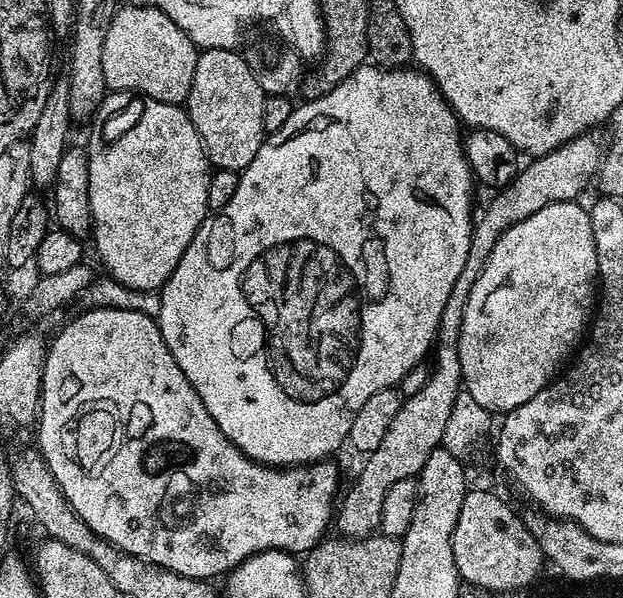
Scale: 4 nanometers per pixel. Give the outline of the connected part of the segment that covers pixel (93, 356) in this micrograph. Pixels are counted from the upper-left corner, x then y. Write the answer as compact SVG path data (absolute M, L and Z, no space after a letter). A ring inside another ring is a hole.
M87 308L87 313L79 315L75 321L70 321L58 334L54 337L54 342L49 342L46 350L46 365L42 369L42 399L40 402L40 412L36 418L36 430L38 429L37 448L42 454L42 458L48 463L48 467L52 471L52 475L56 479L56 483L60 483L60 491L64 491L66 502L72 507L72 511L76 511L76 515L80 515L80 519L84 519L84 523L88 523L88 527L92 527L92 531L96 535L100 535L108 543L112 543L116 547L120 547L124 551L128 551L132 555L142 557L146 561L156 563L160 567L168 567L172 571L176 571L180 575L188 575L199 579L215 579L221 578L230 572L231 569L237 568L242 561L247 560L250 556L257 553L268 551L269 549L278 549L280 552L286 552L293 555L305 555L327 536L326 528L332 525L332 510L336 505L338 493L338 469L333 464L333 460L311 461L308 465L291 465L289 467L275 467L272 465L262 465L258 461L253 461L250 457L242 454L238 448L233 445L224 435L224 431L220 431L220 427L216 427L216 419L212 419L212 415L208 415L208 407L204 407L204 403L200 399L200 395L196 395L196 391L192 387L192 383L188 383L188 379L184 375L184 371L180 371L180 367L176 363L176 359L172 359L172 355L168 351L168 343L164 343L162 332L158 326L157 320L148 315L141 314L139 311L116 310L104 308Z

